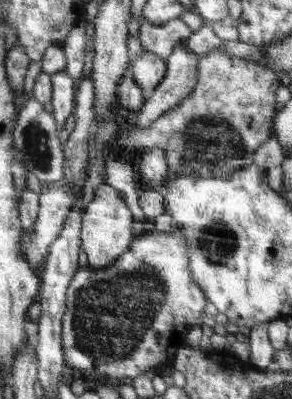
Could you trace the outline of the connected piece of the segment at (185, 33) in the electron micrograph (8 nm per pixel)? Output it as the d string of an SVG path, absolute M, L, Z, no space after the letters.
M142 18L141 30L136 37L148 53L154 53L166 59L177 44L192 34L191 29L180 18L169 20L164 24L152 24Z

